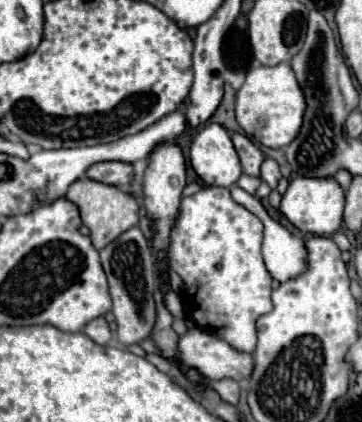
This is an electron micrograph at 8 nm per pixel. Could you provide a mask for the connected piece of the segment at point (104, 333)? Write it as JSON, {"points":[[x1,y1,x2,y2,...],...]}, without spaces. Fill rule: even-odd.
{"points":[[98,317,98,319,90,321,90,323,84,327,84,333,86,333,94,343,98,343,98,345,106,345,106,343,110,341,110,337,112,337,110,327,108,327,108,323,106,323,104,317]]}

